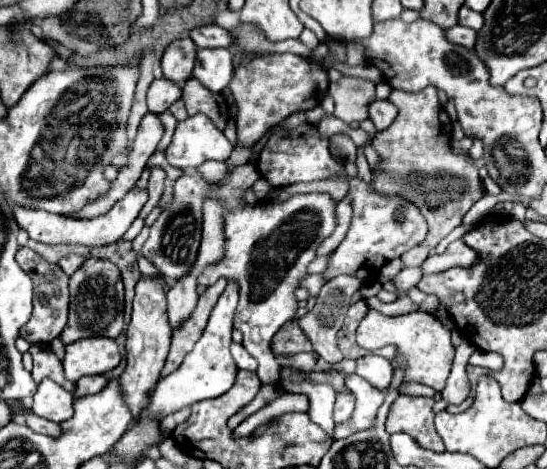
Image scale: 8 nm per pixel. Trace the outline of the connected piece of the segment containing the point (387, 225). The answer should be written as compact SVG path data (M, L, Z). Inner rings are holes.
M348 179L348 185L348 197L352 201L352 223L344 241L332 253L328 269L322 273L322 277L324 281L330 281L338 275L356 275L358 279L366 279L368 283L378 277L380 267L386 261L392 261L412 247L420 245L426 239L428 227L416 205L412 205L410 201L402 197L388 199L374 189L370 191L360 179Z

